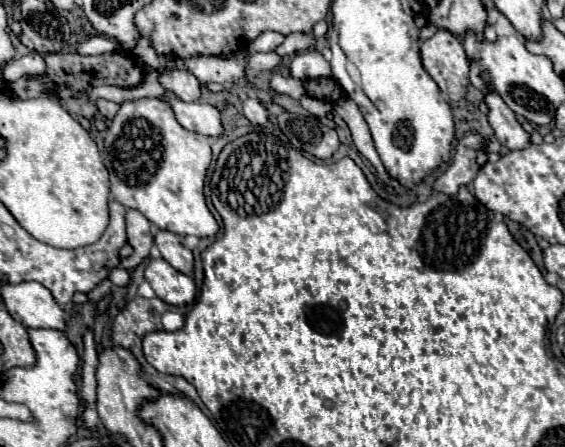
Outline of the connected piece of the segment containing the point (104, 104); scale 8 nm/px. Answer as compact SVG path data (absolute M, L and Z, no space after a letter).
M97 100L97 108L99 108L99 114L107 120L113 120L117 110L119 110L119 104L115 102L109 102L109 100Z

